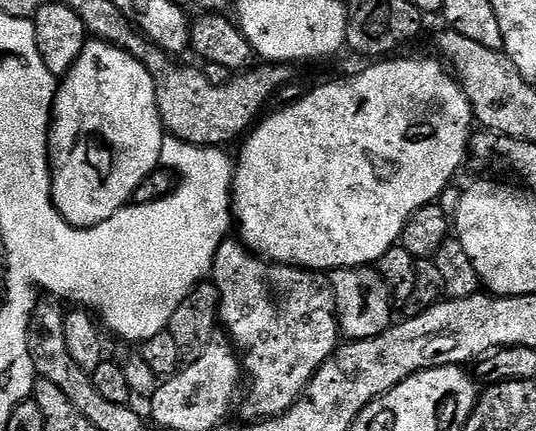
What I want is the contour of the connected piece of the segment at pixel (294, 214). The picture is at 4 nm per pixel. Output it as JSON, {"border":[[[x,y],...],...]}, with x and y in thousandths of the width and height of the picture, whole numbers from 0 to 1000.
{"border":[[[722,132],[713,142],[700,142],[694,155],[685,155],[679,165],[670,165],[664,174],[655,174],[649,183],[625,183],[619,193],[603,193],[597,202],[588,202],[580,213],[560,218],[558,227],[528,244],[522,258],[513,258],[506,269],[485,274],[481,283],[470,292],[465,311],[451,325],[453,343],[446,350],[446,369],[437,371],[438,381],[438,418],[431,422],[431,487],[435,492],[437,515],[446,527],[444,552],[450,557],[455,573],[465,582],[474,582],[478,592],[509,610],[532,610],[537,619],[562,619],[576,629],[591,629],[597,633],[616,633],[627,629],[631,619],[681,619],[687,615],[705,613],[711,587],[718,587],[728,573],[739,571],[746,561],[756,522],[763,513],[763,503],[771,494],[778,494],[778,485],[785,485],[793,476],[813,469],[825,455],[832,434],[843,432],[849,404],[856,397],[856,385],[862,383],[864,369],[873,367],[875,334],[882,311],[882,269],[879,265],[879,246],[868,225],[868,216],[860,206],[856,186],[847,172],[817,135],[812,137],[737,137],[744,132]]]}

